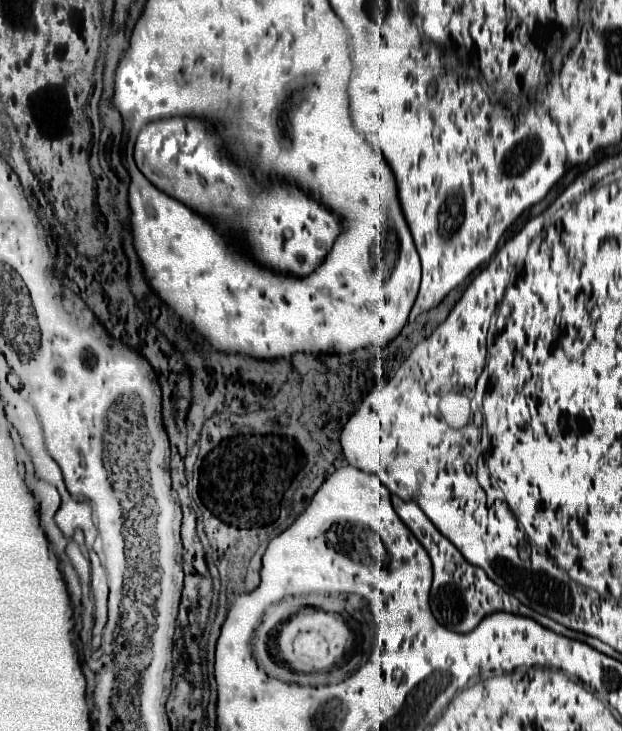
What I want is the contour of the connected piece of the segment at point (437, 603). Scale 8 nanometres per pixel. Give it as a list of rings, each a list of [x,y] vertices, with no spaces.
[[[391,495],[391,501],[393,501],[393,509],[397,511],[397,515],[403,519],[403,523],[415,533],[415,537],[421,541],[421,545],[427,549],[431,561],[433,561],[433,587],[431,587],[431,611],[435,615],[435,619],[451,629],[451,631],[457,631],[457,633],[469,633],[473,631],[479,621],[495,611],[507,611],[507,613],[515,613],[515,615],[525,615],[525,617],[531,617],[535,619],[537,623],[541,623],[543,627],[555,631],[555,633],[561,633],[565,637],[571,637],[571,639],[589,639],[587,635],[583,633],[575,633],[559,623],[555,623],[553,619],[525,607],[519,599],[515,599],[513,595],[509,595],[507,591],[503,591],[497,583],[493,583],[483,569],[471,565],[469,561],[465,561],[465,557],[461,555],[459,549],[455,549],[453,543],[449,543],[447,537],[443,537],[437,527],[427,519],[427,515],[419,509],[419,505],[411,499],[411,501],[403,501],[399,499],[397,495]]]

